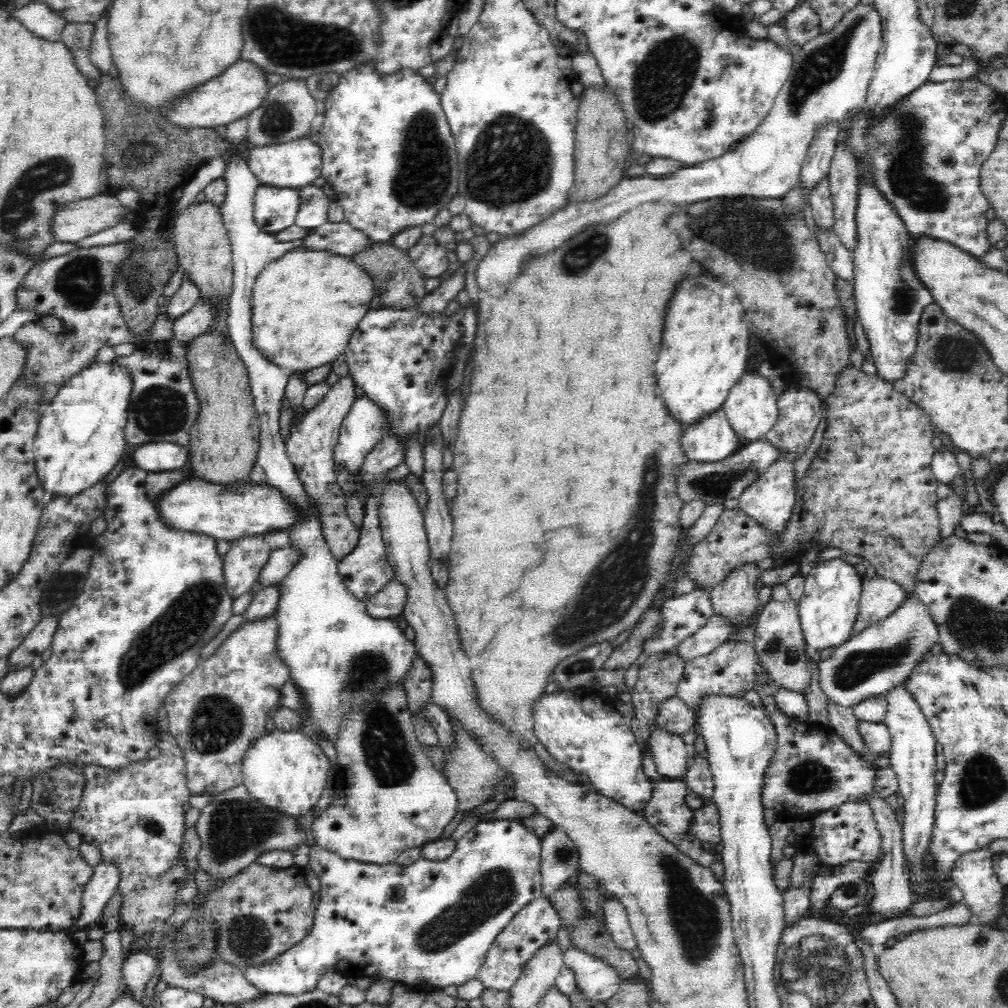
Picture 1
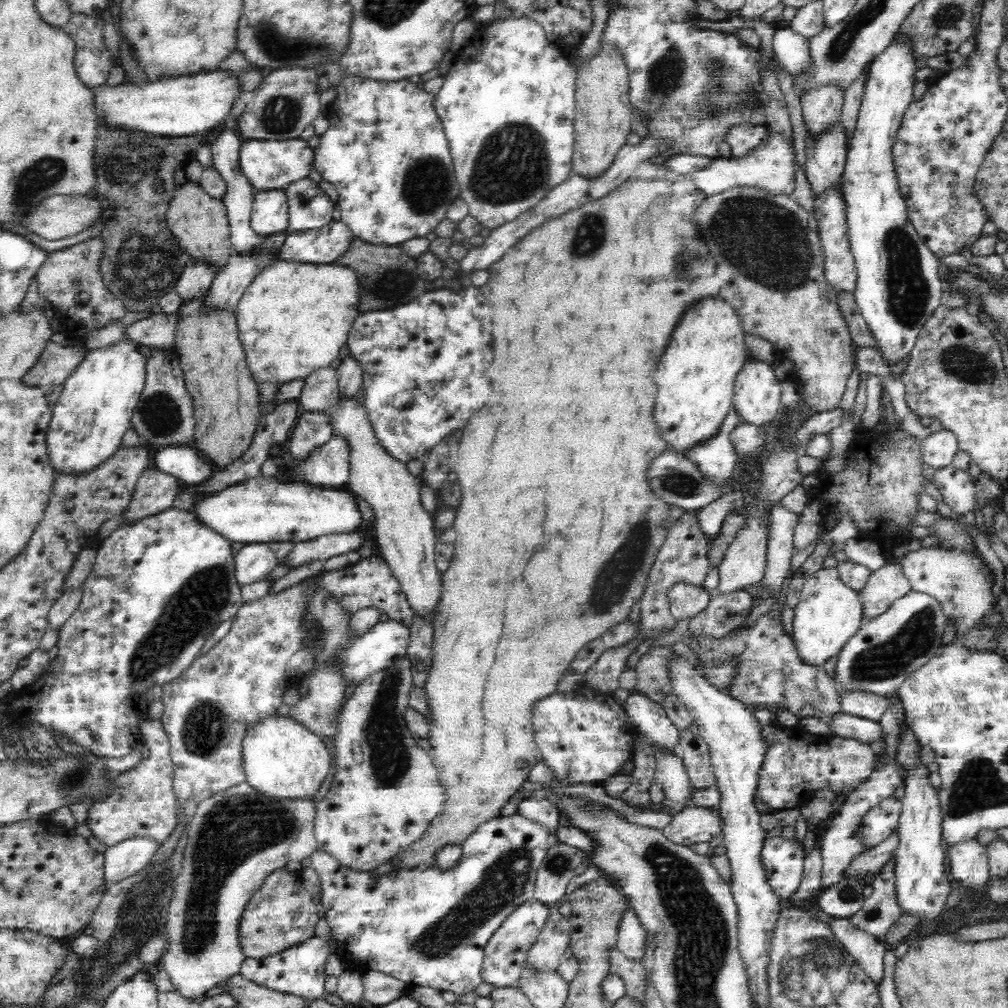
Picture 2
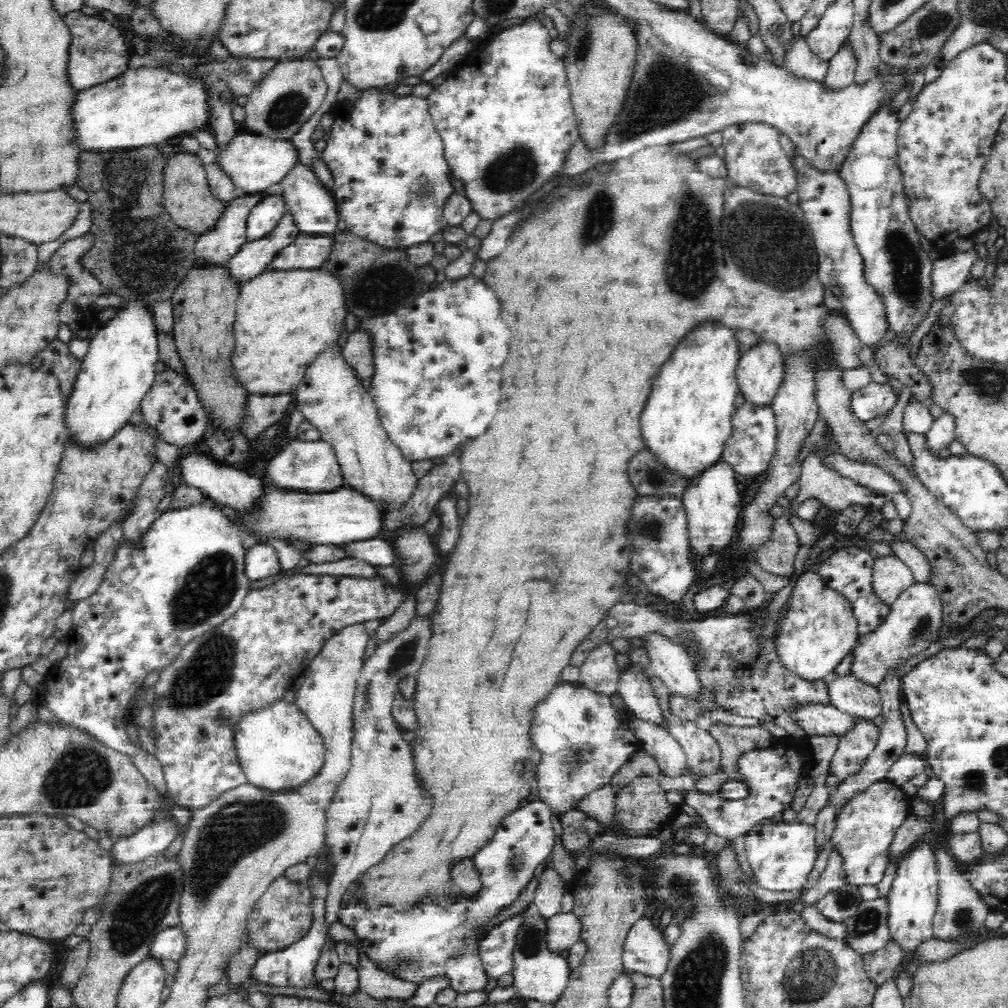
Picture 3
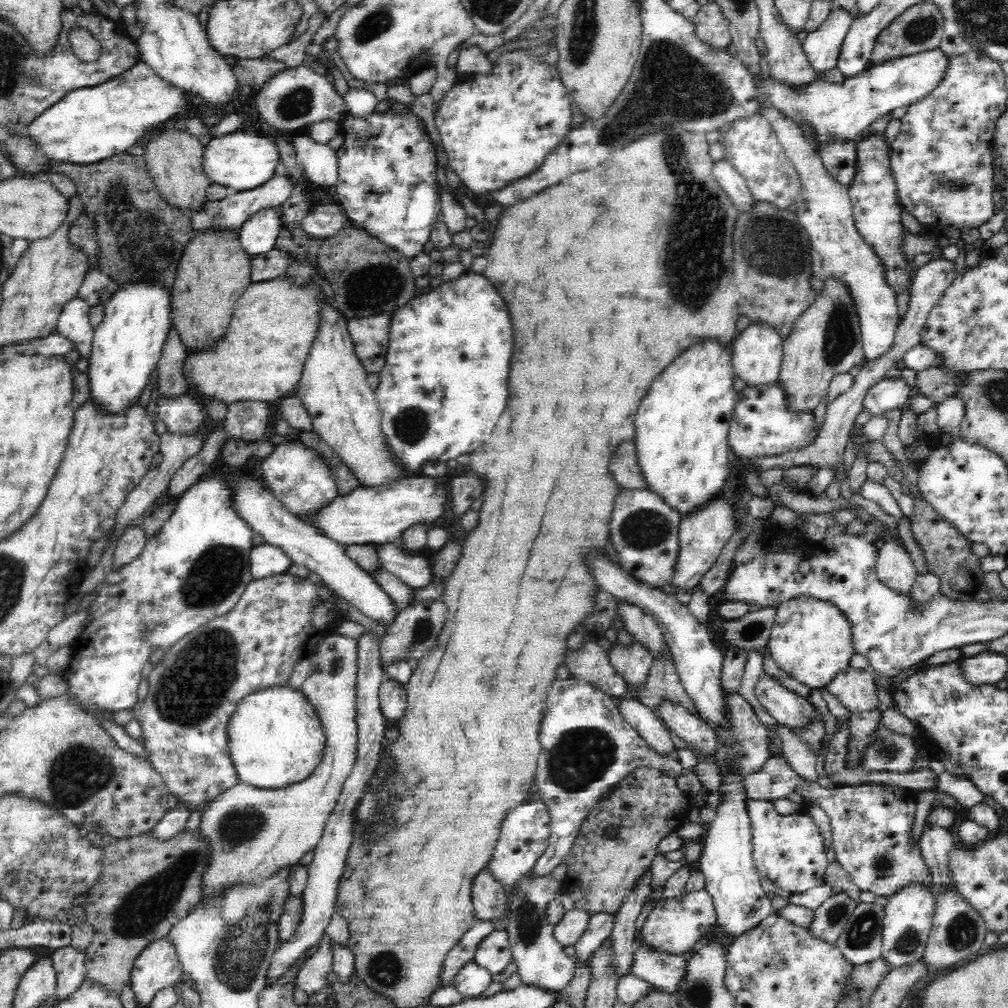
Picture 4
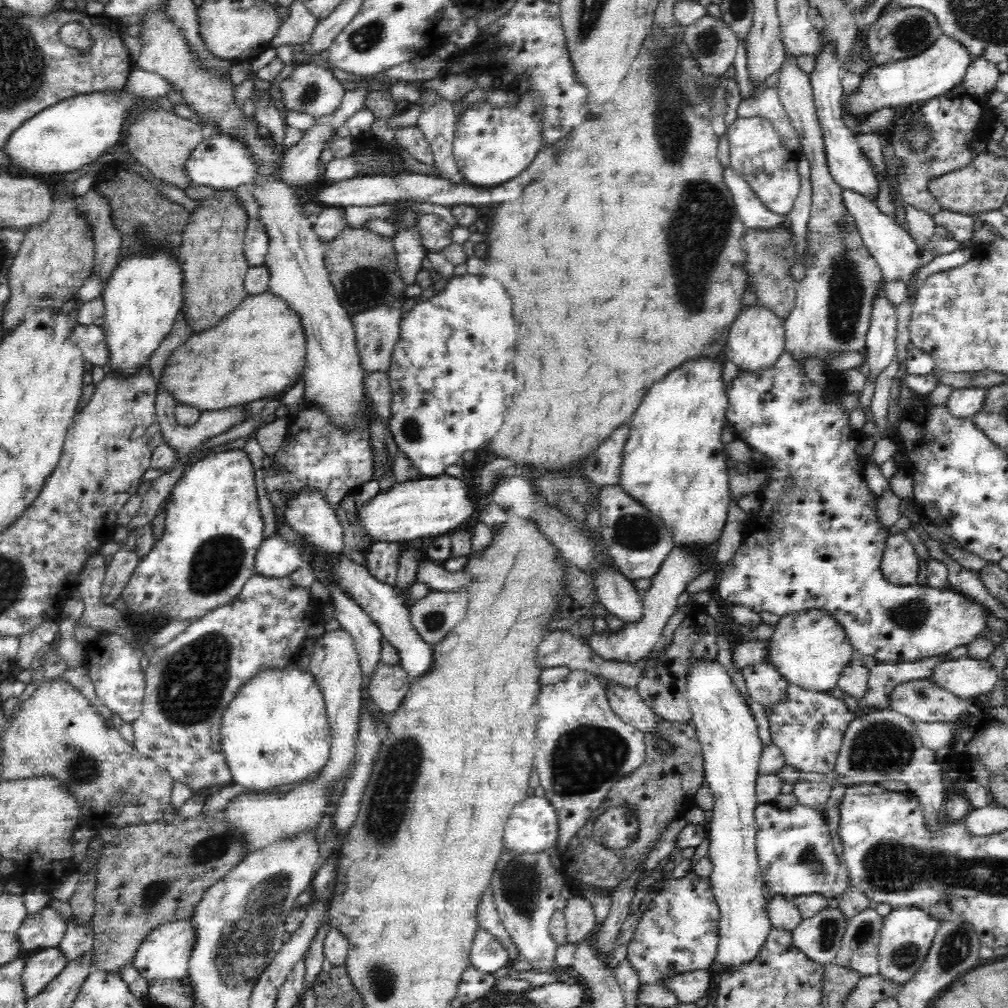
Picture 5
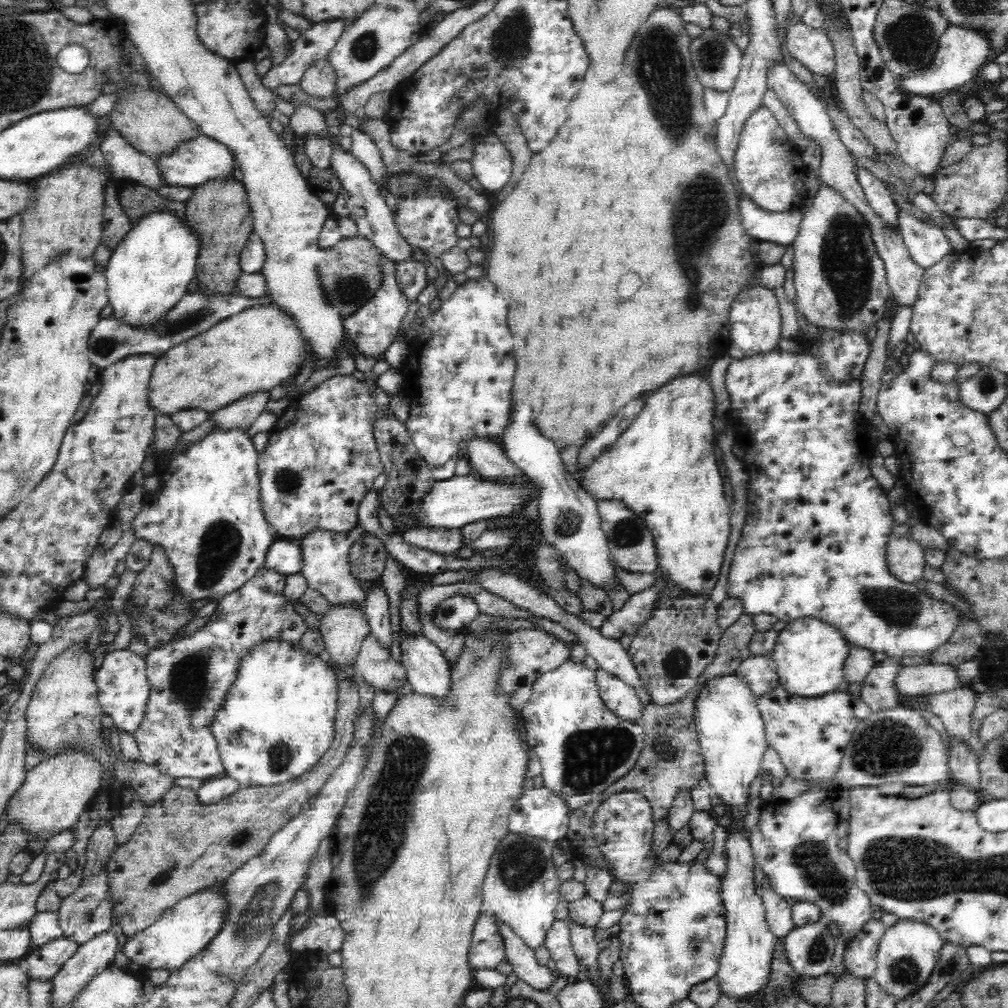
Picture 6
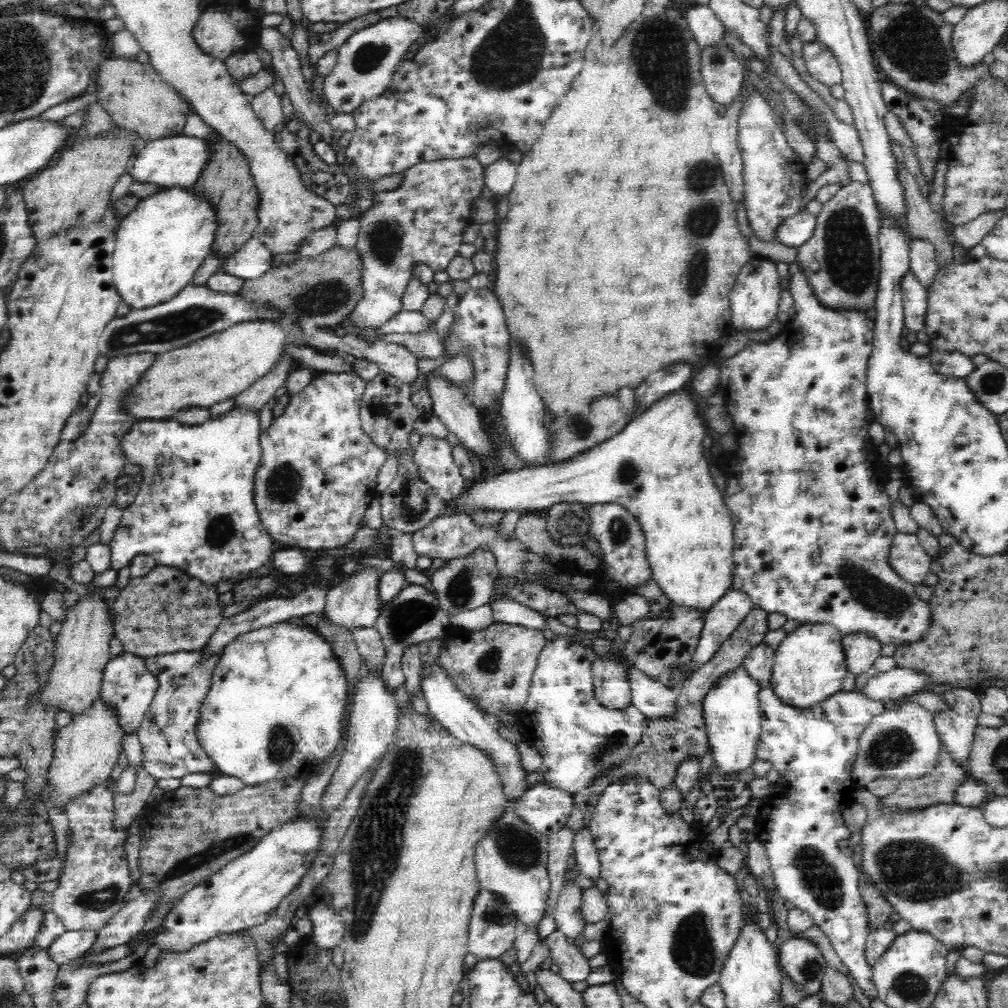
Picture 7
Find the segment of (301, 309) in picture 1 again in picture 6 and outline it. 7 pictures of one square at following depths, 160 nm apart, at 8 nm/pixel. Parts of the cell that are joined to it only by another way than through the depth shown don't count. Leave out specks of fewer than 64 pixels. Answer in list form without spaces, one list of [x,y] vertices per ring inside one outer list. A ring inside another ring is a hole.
[[[276,304],[250,306],[218,322],[204,334],[198,334],[159,355],[152,372],[152,380],[149,381],[149,404],[162,415],[171,416],[174,412],[198,408],[210,413],[232,404],[238,398],[244,398],[248,392],[252,394],[260,390],[269,391],[275,386],[291,383],[309,358],[308,347],[297,323],[290,315]]]

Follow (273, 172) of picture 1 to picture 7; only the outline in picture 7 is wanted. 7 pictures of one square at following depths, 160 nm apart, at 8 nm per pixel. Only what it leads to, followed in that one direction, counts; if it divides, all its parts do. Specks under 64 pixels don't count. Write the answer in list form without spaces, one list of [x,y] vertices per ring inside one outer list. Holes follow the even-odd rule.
[[[182,134],[148,141],[141,152],[134,154],[134,166],[129,173],[136,183],[152,183],[162,188],[180,187],[190,190],[208,161],[208,143],[204,139]]]

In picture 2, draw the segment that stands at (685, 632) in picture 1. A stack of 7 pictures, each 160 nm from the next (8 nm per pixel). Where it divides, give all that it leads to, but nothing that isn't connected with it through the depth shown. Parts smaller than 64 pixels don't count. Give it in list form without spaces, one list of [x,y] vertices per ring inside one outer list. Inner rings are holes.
[[[683,581],[678,582],[668,591],[670,601],[670,612],[676,622],[694,618],[700,611],[703,611],[710,602],[710,591],[701,586],[692,586]]]

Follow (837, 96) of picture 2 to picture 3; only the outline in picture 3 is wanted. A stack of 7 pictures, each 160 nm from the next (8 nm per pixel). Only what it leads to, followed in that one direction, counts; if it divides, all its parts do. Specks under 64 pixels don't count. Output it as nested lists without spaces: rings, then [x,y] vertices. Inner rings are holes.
[[[851,45],[840,47],[839,51],[828,60],[828,64],[826,76],[822,80],[828,89],[839,90],[854,83],[856,57]]]

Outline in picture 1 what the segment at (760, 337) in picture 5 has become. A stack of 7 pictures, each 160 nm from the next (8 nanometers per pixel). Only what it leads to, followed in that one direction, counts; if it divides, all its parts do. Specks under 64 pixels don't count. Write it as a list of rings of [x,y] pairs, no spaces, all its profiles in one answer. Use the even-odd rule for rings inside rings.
[[[745,373],[728,393],[722,403],[722,409],[727,416],[728,423],[735,430],[737,436],[745,439],[746,444],[763,440],[765,435],[772,430],[778,418],[777,407],[778,396],[774,393],[772,386],[756,373]]]

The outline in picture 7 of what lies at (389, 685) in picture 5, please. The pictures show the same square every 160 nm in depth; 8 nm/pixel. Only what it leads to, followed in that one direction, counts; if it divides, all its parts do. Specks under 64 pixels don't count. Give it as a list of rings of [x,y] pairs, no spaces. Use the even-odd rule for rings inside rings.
[[[374,627],[357,628],[352,633],[361,661],[376,672],[384,664],[386,654],[380,633]]]

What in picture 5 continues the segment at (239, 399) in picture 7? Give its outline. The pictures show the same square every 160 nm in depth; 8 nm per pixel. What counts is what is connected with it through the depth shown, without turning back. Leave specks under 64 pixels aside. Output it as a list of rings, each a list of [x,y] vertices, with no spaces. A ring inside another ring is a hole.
[[[159,381],[156,384],[156,414],[165,441],[164,444],[174,451],[174,460],[180,460],[183,456],[189,456],[190,453],[194,454],[196,449],[208,443],[209,440],[227,432],[234,424],[240,424],[244,420],[242,406],[235,406],[227,409],[201,411],[196,424],[185,427],[176,422],[174,414],[177,404],[176,398],[168,390],[165,390],[163,384]]]

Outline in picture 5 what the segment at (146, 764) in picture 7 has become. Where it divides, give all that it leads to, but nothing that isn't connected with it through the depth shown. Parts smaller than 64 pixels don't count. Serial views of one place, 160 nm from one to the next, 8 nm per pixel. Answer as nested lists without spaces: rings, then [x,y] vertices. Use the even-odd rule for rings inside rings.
[[[259,574],[252,575],[248,582],[241,588],[240,594],[230,604],[220,605],[212,609],[199,619],[192,621],[183,632],[179,633],[173,640],[165,646],[149,652],[149,667],[145,671],[145,693],[142,702],[141,715],[133,721],[134,742],[133,746],[138,752],[152,759],[163,771],[168,771],[173,783],[179,782],[189,786],[192,794],[201,792],[214,792],[223,787],[233,784],[233,776],[229,769],[227,760],[224,756],[223,746],[221,743],[221,722],[228,708],[229,702],[236,696],[236,693],[242,688],[254,675],[262,669],[283,669],[289,664],[297,662],[304,650],[304,642],[309,638],[306,630],[310,626],[321,622],[325,602],[312,596],[310,589],[294,585],[289,577],[275,578],[265,577]]]

